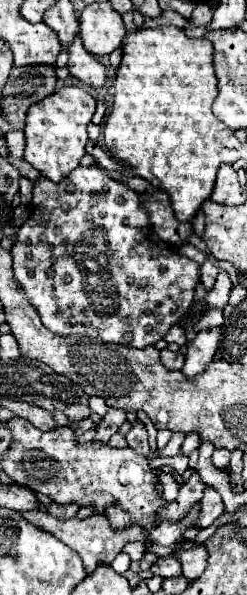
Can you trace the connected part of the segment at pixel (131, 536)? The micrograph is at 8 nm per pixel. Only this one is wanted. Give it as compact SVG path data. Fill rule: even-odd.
M26 510L26 512L20 512L20 514L24 516L26 522L34 524L36 528L40 528L44 532L50 532L54 538L58 538L60 542L64 542L66 546L76 550L80 554L80 558L84 560L84 568L86 568L88 574L92 574L100 564L112 564L112 560L122 552L124 544L146 542L146 536L148 536L148 530L138 522L130 522L130 526L126 526L122 530L114 530L110 520L104 514L92 514L92 516L82 518L82 520L80 518L60 520L60 518L50 516L44 510Z

